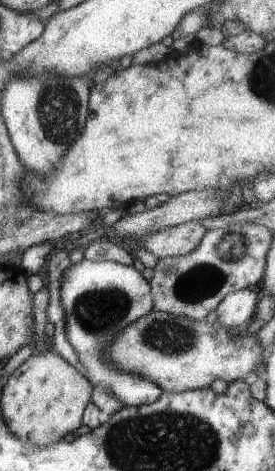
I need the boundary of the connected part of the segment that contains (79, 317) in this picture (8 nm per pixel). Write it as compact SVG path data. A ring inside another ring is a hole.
M84 258L70 264L61 275L60 299L65 313L65 334L75 349L80 363L88 371L89 380L96 387L117 395L126 406L151 404L162 390L149 379L122 372L105 362L105 347L125 326L153 311L149 281L133 265L114 260L93 261Z

